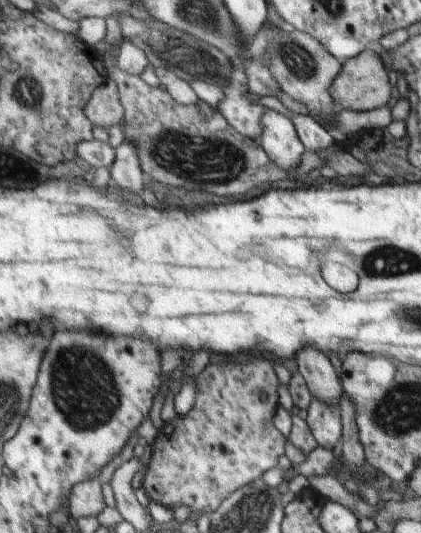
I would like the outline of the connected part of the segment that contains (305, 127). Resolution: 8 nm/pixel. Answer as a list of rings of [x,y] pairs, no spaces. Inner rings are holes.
[[[306,113],[293,114],[291,120],[306,150],[318,153],[336,142],[326,128]]]

